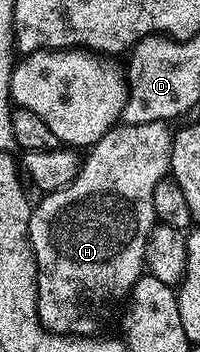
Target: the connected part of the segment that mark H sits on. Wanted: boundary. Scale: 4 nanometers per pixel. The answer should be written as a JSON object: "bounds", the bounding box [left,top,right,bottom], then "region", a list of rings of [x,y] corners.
{"bounds":[30,122,174,336],"region":[[[131,122],[113,126],[107,134],[89,147],[90,154],[81,159],[78,175],[62,190],[49,191],[30,212],[30,247],[38,265],[38,318],[43,326],[54,334],[76,334],[79,336],[94,336],[110,317],[113,316],[113,306],[121,307],[127,301],[130,290],[144,274],[144,259],[146,257],[146,241],[150,231],[156,225],[154,209],[152,208],[152,191],[162,178],[170,174],[170,149],[174,143],[171,127],[164,122],[149,122],[148,124],[132,124]]]}

